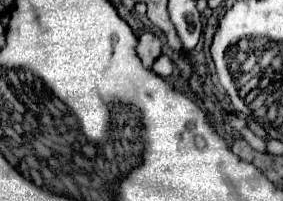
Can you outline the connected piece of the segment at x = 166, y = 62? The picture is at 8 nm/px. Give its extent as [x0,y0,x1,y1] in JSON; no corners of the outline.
[152,55,174,77]

